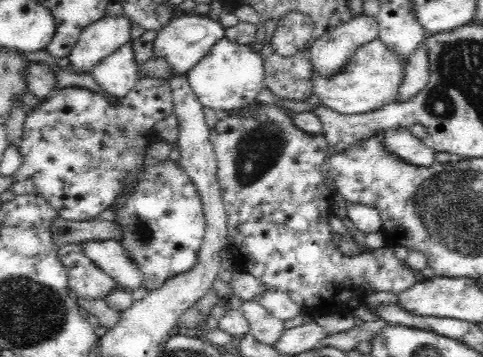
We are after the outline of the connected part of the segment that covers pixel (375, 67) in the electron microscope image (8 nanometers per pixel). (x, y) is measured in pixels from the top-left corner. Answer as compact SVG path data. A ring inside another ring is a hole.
M377 38L352 53L352 57L348 57L338 73L324 77L313 71L310 94L316 97L322 107L341 115L370 113L394 101L398 85L402 81L404 65L404 61Z

